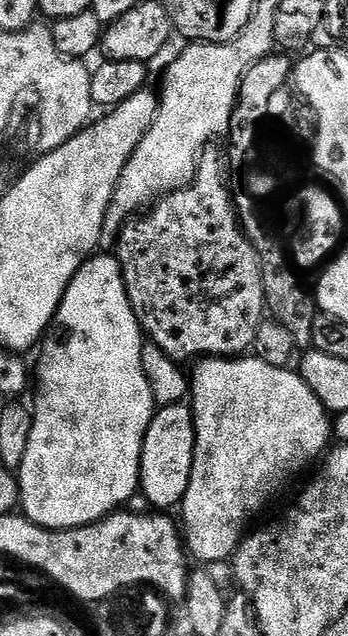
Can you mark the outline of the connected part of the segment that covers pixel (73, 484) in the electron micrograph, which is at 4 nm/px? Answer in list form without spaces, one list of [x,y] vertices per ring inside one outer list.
[[[96,253],[81,264],[81,268],[73,276],[61,304],[57,308],[55,318],[42,339],[39,350],[39,391],[35,394],[35,406],[31,415],[31,431],[29,432],[29,448],[25,451],[25,460],[21,460],[17,471],[19,480],[19,501],[22,513],[30,522],[43,526],[47,530],[72,530],[78,526],[88,526],[99,522],[109,514],[114,514],[130,500],[139,490],[139,469],[141,468],[141,448],[145,440],[145,432],[156,412],[153,392],[149,388],[149,380],[143,371],[141,356],[145,345],[143,329],[139,327],[137,316],[129,304],[129,296],[125,288],[125,280],[121,272],[121,264],[114,253]]]

